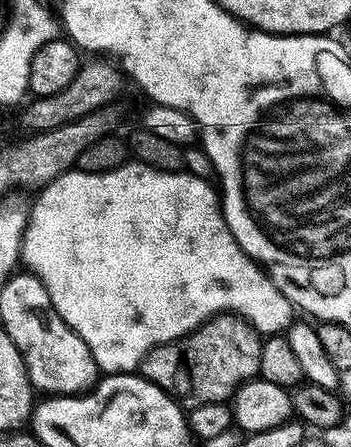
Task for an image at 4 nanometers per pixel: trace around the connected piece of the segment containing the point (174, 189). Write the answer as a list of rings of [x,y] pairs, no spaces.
[[[131,159],[126,165],[104,173],[80,173],[78,171],[62,173],[57,179],[53,179],[38,190],[36,197],[39,198],[32,203],[31,209],[29,208],[27,225],[23,228],[22,264],[25,266],[26,272],[32,273],[43,284],[45,291],[49,291],[49,299],[53,303],[57,315],[61,315],[61,319],[65,319],[67,326],[77,335],[81,335],[81,339],[85,339],[93,359],[104,374],[135,373],[152,349],[158,345],[170,345],[172,341],[186,337],[203,322],[220,313],[233,313],[235,316],[243,318],[244,321],[250,321],[261,335],[282,334],[293,319],[291,301],[285,299],[285,295],[281,295],[281,291],[271,282],[271,278],[268,277],[263,266],[255,262],[239,246],[237,239],[233,239],[233,231],[229,231],[223,218],[220,194],[210,180],[198,178],[197,175],[186,171],[177,173],[161,171]]]

